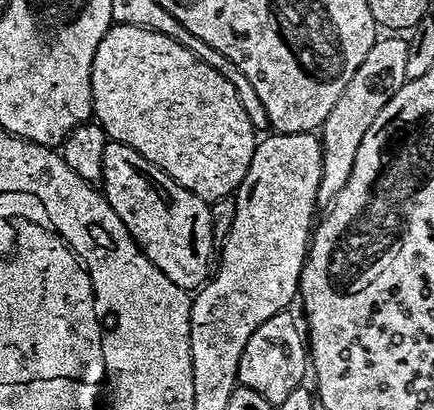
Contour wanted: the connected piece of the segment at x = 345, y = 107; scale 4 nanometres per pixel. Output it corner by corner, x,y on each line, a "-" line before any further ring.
401,36
389,37
393,38
378,37
371,52
367,52
367,60
363,60
355,76
347,80
343,96
335,100
335,108
331,108
327,120
319,128
323,172
319,180
318,203
328,204
339,196
343,184
347,184
347,176
351,176
351,168
355,168
355,156
363,136
367,136
367,128
371,128
375,116
383,112
383,104
387,104
387,100
391,100
391,96
395,96
395,92
399,92
401,85
407,81
407,41

